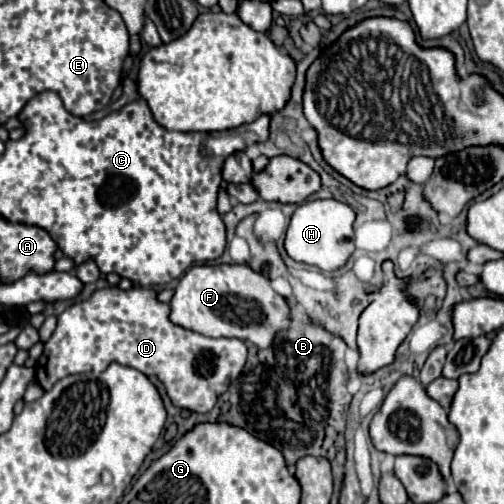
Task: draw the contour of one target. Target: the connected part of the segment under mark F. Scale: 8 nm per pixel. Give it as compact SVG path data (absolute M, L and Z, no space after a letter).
M202 264L192 266L178 282L174 298L170 302L170 320L178 326L184 326L188 330L194 330L204 336L212 338L238 338L248 340L258 348L266 348L272 344L274 336L280 330L290 328L290 306L286 298L276 294L276 290L270 286L268 276L254 272L250 266L238 266L238 264Z

